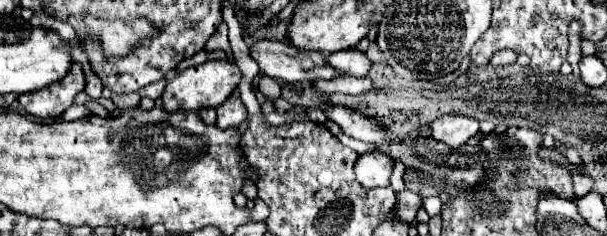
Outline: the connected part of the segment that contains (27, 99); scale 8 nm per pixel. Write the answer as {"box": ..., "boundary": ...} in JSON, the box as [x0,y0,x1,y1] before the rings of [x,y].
{"box":[18,63,84,119],"boundary":[[[72,63],[72,69],[60,85],[48,85],[40,93],[24,93],[18,97],[20,105],[28,115],[46,119],[62,115],[76,99],[76,95],[84,89],[84,73],[78,63]]]}

